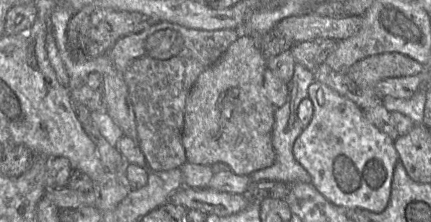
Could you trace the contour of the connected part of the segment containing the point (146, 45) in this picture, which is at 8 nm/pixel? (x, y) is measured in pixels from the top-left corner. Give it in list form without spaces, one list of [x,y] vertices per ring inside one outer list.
[[[159,21],[150,27],[119,38],[107,53],[129,91],[137,127],[137,142],[149,171],[168,171],[187,163],[182,144],[187,97],[198,76],[213,65],[240,35],[238,29],[201,30]]]

